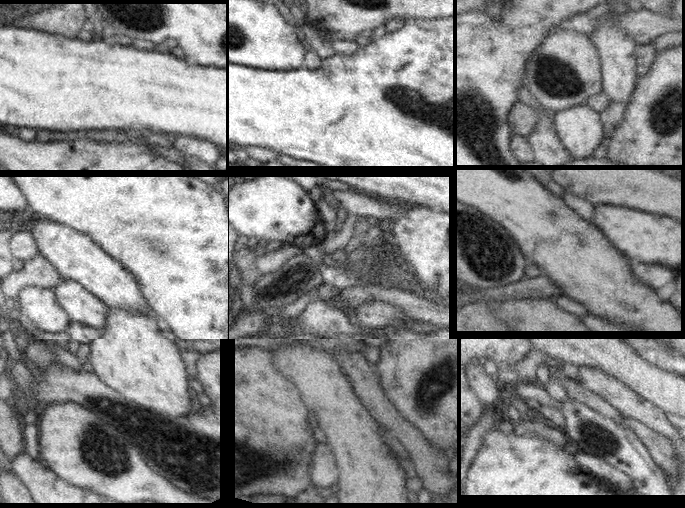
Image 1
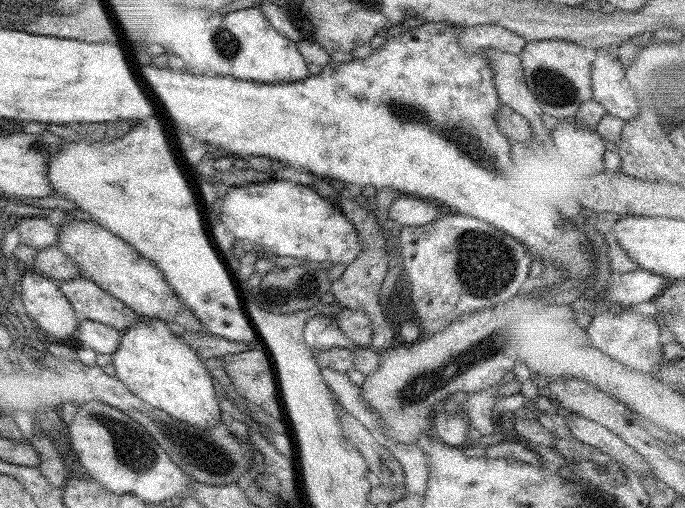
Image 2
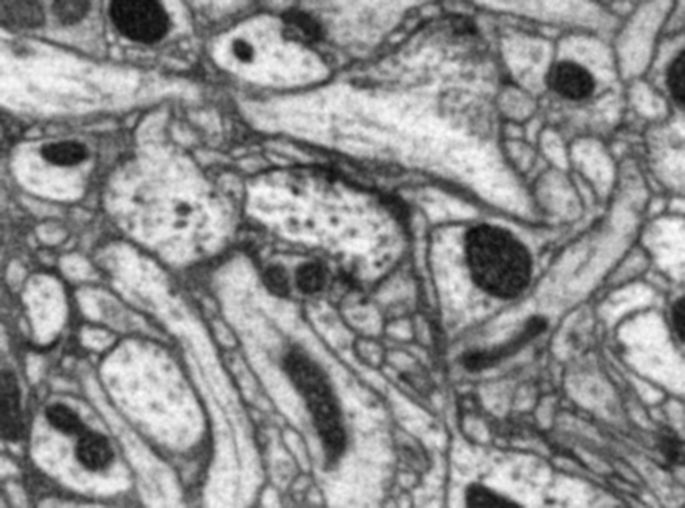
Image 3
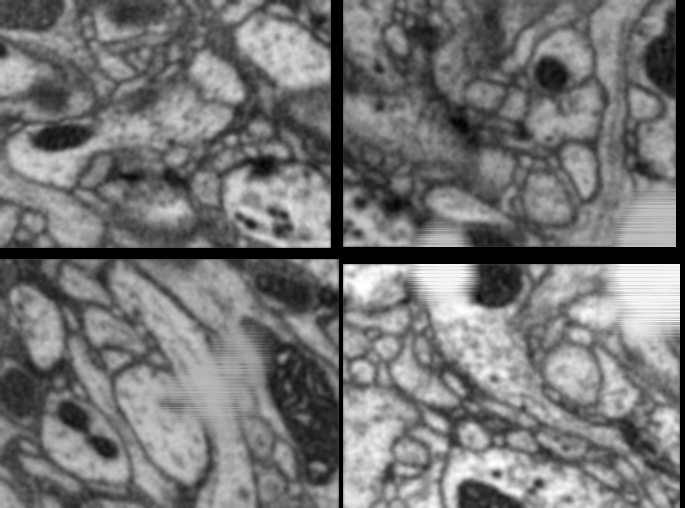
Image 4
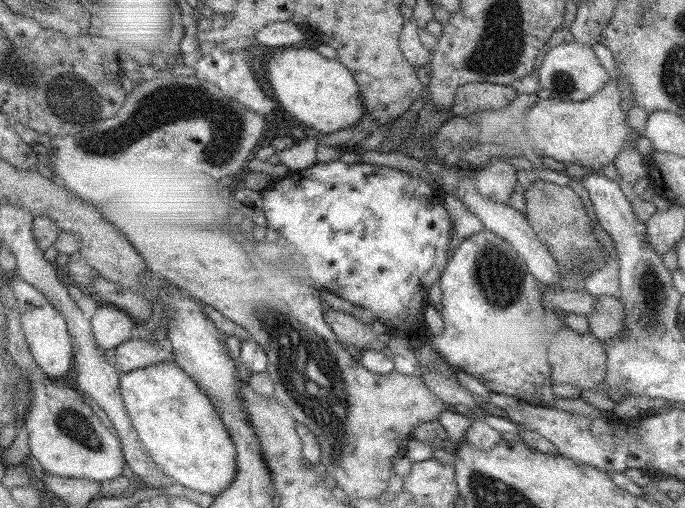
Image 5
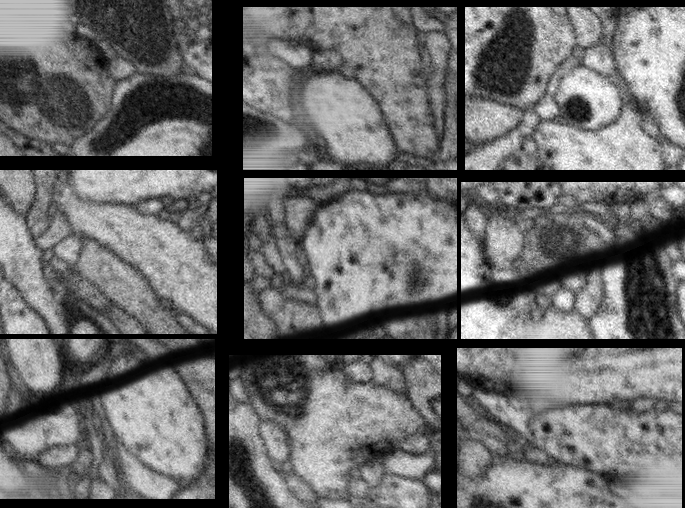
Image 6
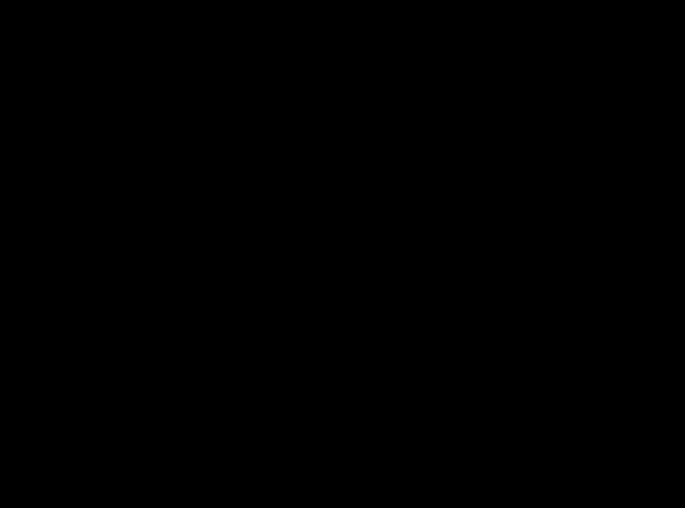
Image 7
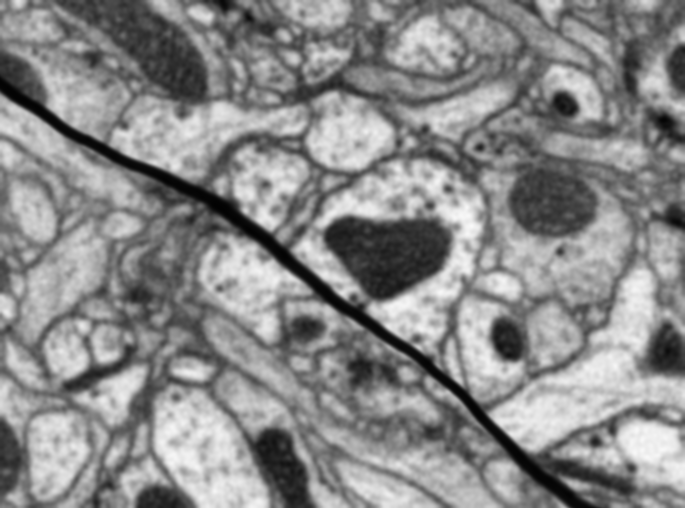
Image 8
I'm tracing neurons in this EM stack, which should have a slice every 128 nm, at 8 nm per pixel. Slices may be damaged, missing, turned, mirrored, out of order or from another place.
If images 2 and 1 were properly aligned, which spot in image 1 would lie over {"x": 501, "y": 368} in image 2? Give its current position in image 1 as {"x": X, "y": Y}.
{"x": 526, "y": 345}

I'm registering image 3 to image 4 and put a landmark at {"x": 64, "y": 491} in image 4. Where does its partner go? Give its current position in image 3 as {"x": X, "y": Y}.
{"x": 42, "y": 497}

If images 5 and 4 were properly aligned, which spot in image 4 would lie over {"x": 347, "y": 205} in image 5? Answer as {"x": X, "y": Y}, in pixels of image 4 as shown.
{"x": 322, "y": 212}

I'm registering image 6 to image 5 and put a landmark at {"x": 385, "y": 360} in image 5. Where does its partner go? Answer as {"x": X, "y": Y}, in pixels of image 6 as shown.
{"x": 361, "y": 363}

